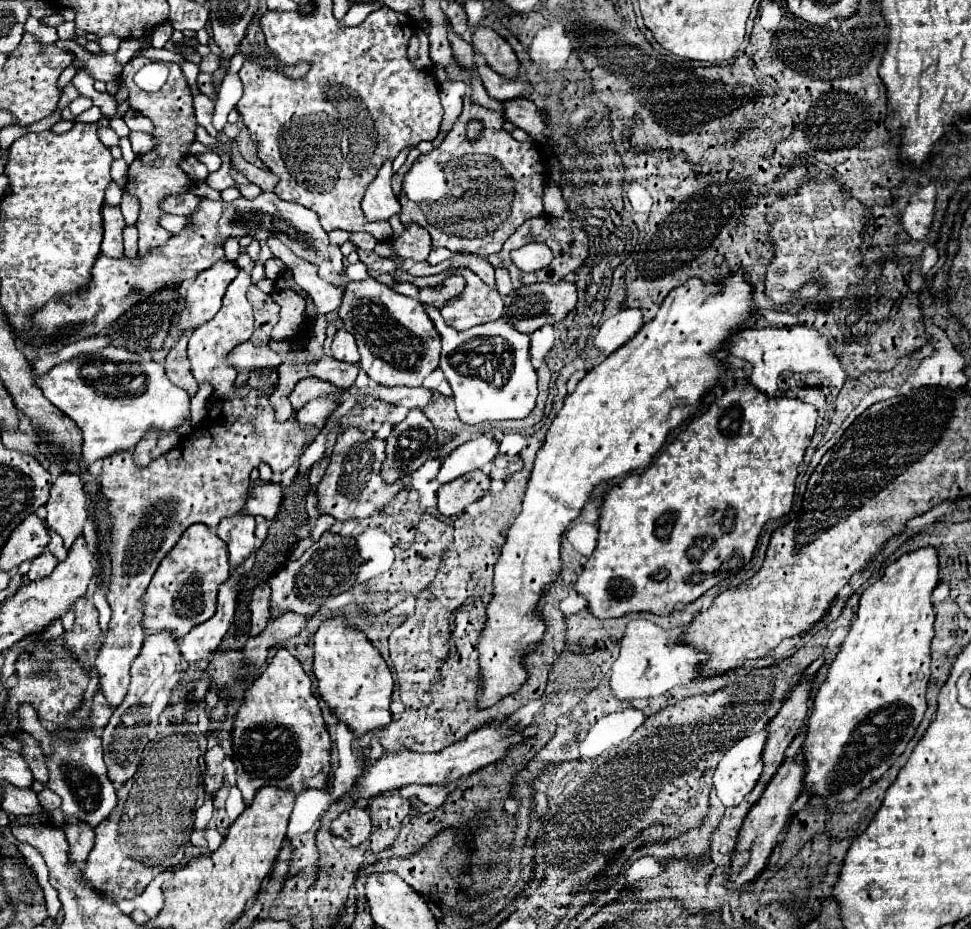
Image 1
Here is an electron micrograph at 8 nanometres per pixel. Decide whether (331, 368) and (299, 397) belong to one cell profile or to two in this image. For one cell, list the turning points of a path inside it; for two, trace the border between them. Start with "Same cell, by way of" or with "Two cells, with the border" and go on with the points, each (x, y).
Two cells, with the border (293, 415), (288, 396), (299, 381), (309, 377), (316, 377), (340, 388)

